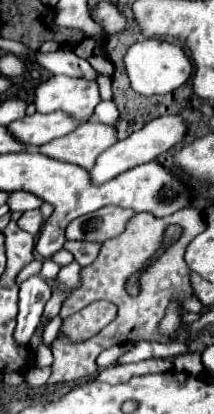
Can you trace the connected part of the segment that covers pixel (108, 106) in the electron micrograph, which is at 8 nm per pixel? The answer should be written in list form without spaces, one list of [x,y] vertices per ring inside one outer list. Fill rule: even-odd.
[[[102,101],[98,107],[96,107],[96,113],[94,113],[96,121],[104,123],[104,125],[110,125],[110,127],[116,127],[118,119],[120,119],[120,111],[116,109],[116,105],[112,101]]]

